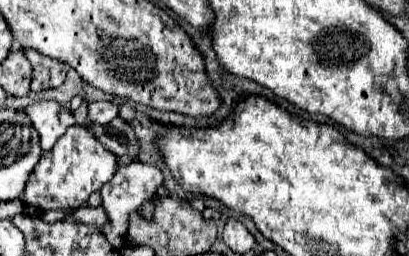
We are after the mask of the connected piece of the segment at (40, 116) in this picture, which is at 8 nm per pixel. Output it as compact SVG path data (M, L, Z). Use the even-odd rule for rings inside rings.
M54 100L34 102L24 110L40 134L42 150L50 150L58 138L74 124L74 116Z

